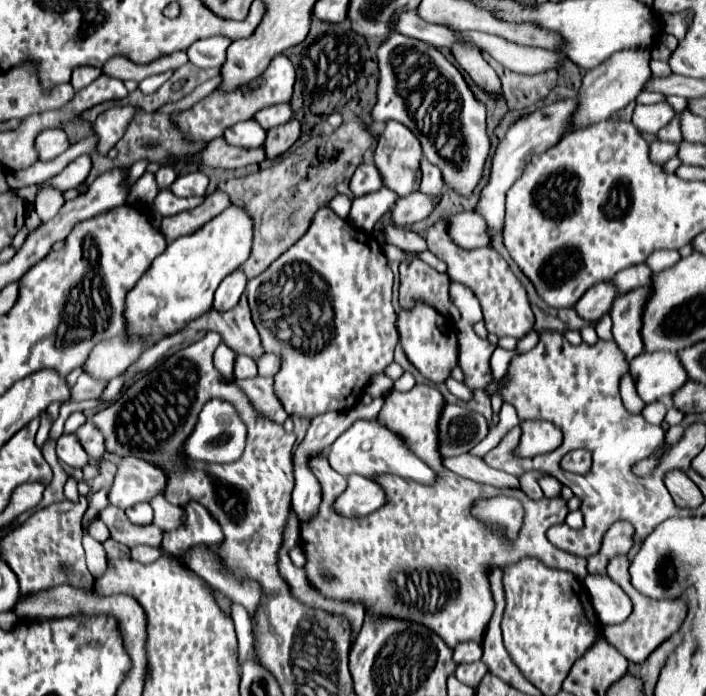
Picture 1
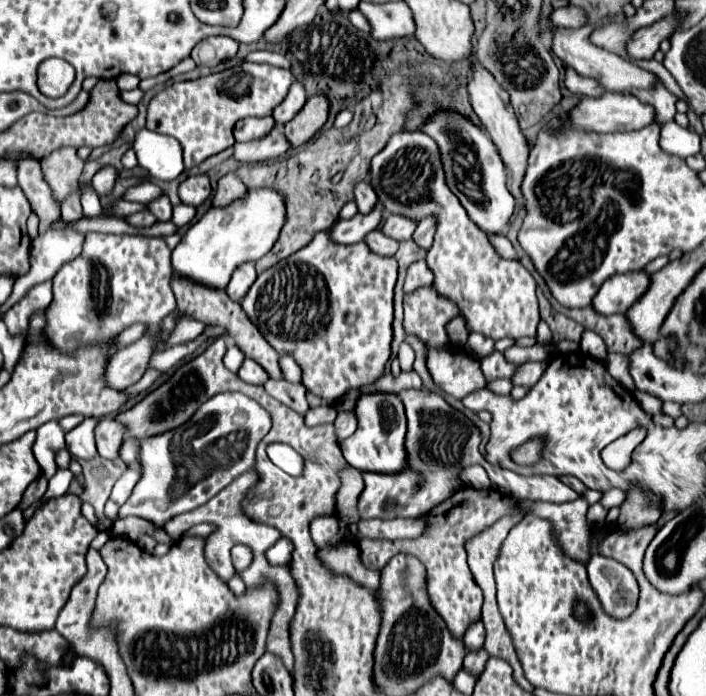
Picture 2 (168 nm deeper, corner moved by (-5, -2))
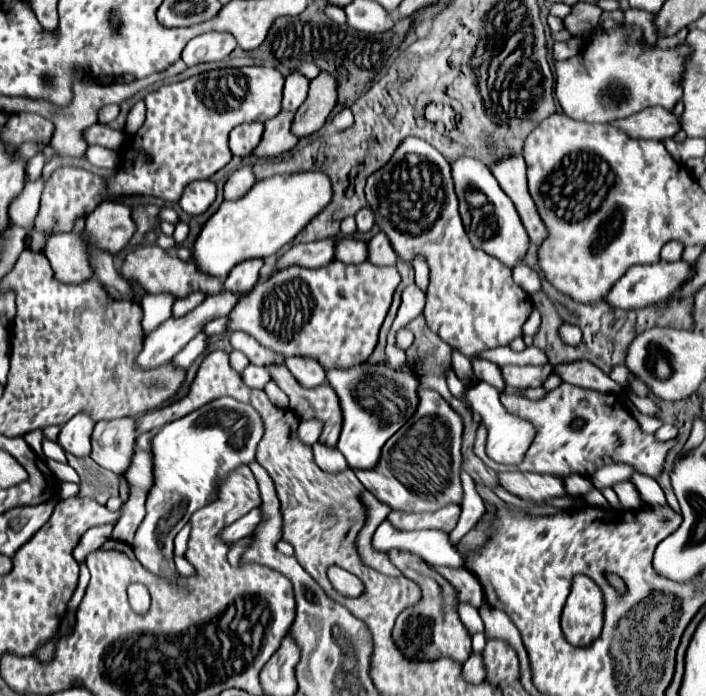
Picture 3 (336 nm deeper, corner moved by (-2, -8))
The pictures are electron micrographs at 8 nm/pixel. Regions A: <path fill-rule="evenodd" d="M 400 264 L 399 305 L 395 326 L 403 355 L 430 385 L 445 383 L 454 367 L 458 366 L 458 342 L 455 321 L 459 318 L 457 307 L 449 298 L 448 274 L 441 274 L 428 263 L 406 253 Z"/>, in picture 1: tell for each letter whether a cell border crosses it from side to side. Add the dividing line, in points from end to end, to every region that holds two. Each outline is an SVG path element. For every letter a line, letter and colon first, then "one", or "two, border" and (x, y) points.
A: two, border (401, 308), (411, 306), (418, 299), (425, 300), (449, 318), (454, 319)

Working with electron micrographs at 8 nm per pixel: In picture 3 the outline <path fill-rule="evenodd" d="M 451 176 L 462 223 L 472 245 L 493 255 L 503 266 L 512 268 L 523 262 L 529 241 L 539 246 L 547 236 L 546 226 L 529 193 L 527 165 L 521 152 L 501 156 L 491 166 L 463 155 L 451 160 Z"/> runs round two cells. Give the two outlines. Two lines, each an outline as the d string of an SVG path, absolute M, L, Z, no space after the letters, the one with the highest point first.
M521 152L501 156L491 163L489 169L492 170L492 175L498 181L502 191L510 197L516 206L516 211L526 228L529 241L539 246L547 236L547 230L529 193L527 165Z
M463 155L451 160L451 176L462 223L472 245L484 250L486 254L493 255L508 268L523 262L529 248L526 228L520 220L516 206L502 191L489 166L479 159Z

